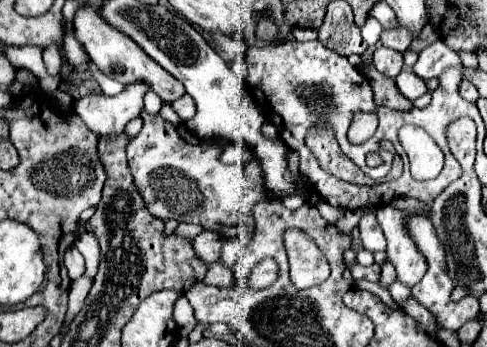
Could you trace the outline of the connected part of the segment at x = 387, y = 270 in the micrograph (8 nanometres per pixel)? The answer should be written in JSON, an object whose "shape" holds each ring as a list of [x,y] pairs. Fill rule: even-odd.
{"shape":[[[386,259],[385,263],[381,266],[380,285],[385,289],[388,289],[396,278],[397,275],[394,266],[389,259]]]}

